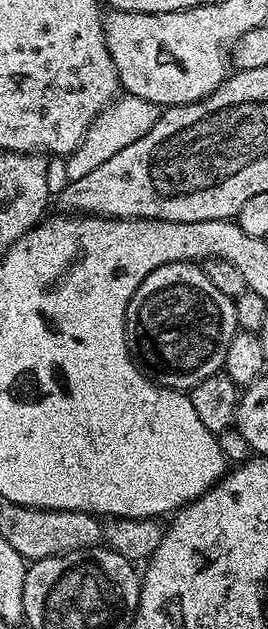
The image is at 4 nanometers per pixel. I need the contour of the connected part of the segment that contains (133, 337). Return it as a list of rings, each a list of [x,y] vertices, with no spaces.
[[[193,262],[160,265],[148,273],[136,293],[132,293],[126,314],[126,340],[138,366],[162,387],[173,387],[183,393],[200,385],[204,377],[212,377],[225,368],[228,345],[239,330],[234,300],[220,293],[220,289],[208,281],[205,270]]]

